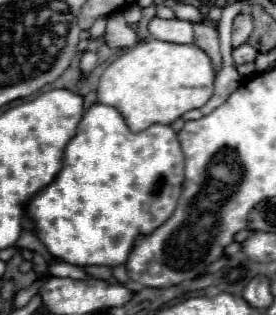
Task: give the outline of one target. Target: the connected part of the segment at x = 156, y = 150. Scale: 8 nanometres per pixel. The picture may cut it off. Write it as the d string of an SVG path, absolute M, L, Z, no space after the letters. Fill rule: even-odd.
M91 105L79 127L77 135L63 151L63 169L55 183L39 191L28 205L28 216L35 223L35 235L53 257L71 265L123 265L129 257L129 247L137 235L149 235L173 213L183 189L183 151L177 133L169 125L151 125L141 133L131 133L125 119L109 105Z

